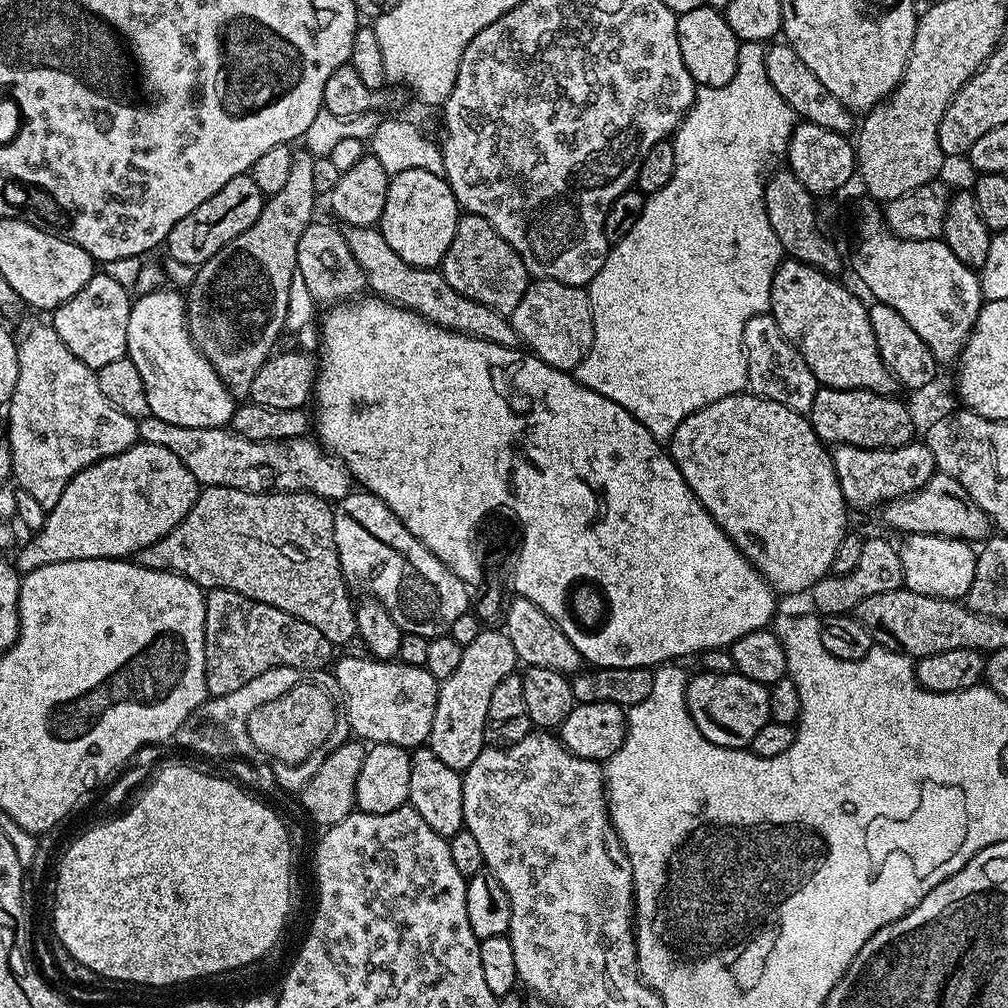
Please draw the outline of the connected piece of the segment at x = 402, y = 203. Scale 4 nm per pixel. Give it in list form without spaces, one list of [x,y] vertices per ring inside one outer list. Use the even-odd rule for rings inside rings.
[[[422,169],[404,170],[388,181],[386,206],[382,206],[382,218],[378,227],[382,238],[386,238],[386,243],[394,249],[398,258],[402,258],[402,262],[410,262],[410,266],[419,268],[439,269],[446,258],[446,250],[450,250],[450,242],[454,242],[454,230],[461,215],[462,209],[443,176]]]

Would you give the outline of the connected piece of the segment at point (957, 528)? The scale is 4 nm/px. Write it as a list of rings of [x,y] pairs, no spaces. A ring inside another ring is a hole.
[[[935,472],[911,496],[890,500],[879,509],[879,512],[880,520],[886,527],[893,528],[896,532],[904,532],[903,534],[949,536],[965,542],[983,542],[990,536],[988,515],[964,495],[959,482],[945,472]]]

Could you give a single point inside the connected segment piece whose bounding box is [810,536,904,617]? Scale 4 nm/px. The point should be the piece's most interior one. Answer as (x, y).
(879, 570)

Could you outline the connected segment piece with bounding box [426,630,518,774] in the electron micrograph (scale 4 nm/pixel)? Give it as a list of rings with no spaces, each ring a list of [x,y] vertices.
[[[481,630],[474,642],[464,645],[462,662],[454,666],[454,674],[439,681],[440,693],[434,710],[434,722],[426,741],[427,747],[438,754],[446,766],[463,774],[470,762],[478,758],[486,746],[484,730],[488,726],[490,694],[494,694],[494,686],[498,686],[502,678],[513,675],[517,668],[514,642],[510,642],[507,632],[503,630]]]

